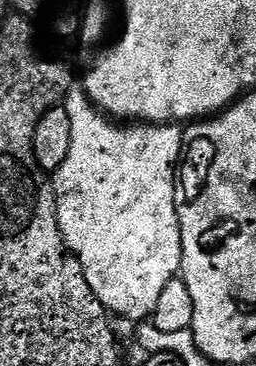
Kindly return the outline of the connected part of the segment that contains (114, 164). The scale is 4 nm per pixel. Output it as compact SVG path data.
M82 89L71 90L64 100L64 106L69 119L72 120L72 145L64 165L60 165L60 169L52 175L54 192L58 198L58 220L62 236L66 246L80 261L84 269L84 277L88 277L88 285L92 285L92 293L96 293L96 297L104 304L107 311L115 316L123 315L126 319L134 319L133 321L149 320L156 309L156 301L160 301L160 293L164 285L175 279L182 269L182 226L178 220L174 189L176 172L184 155L183 128L178 125L123 125L121 122L111 121L91 103L85 90Z

